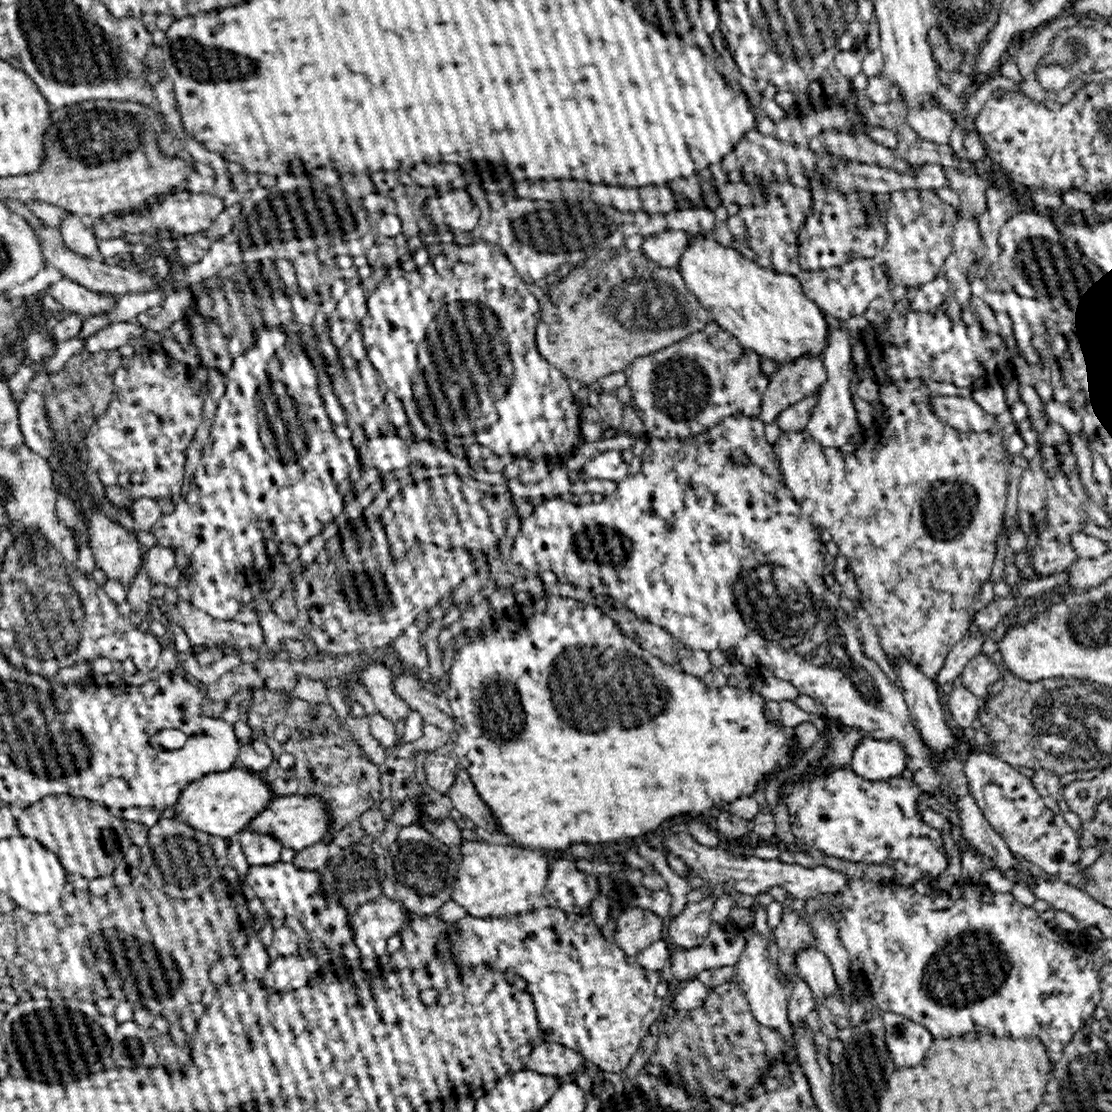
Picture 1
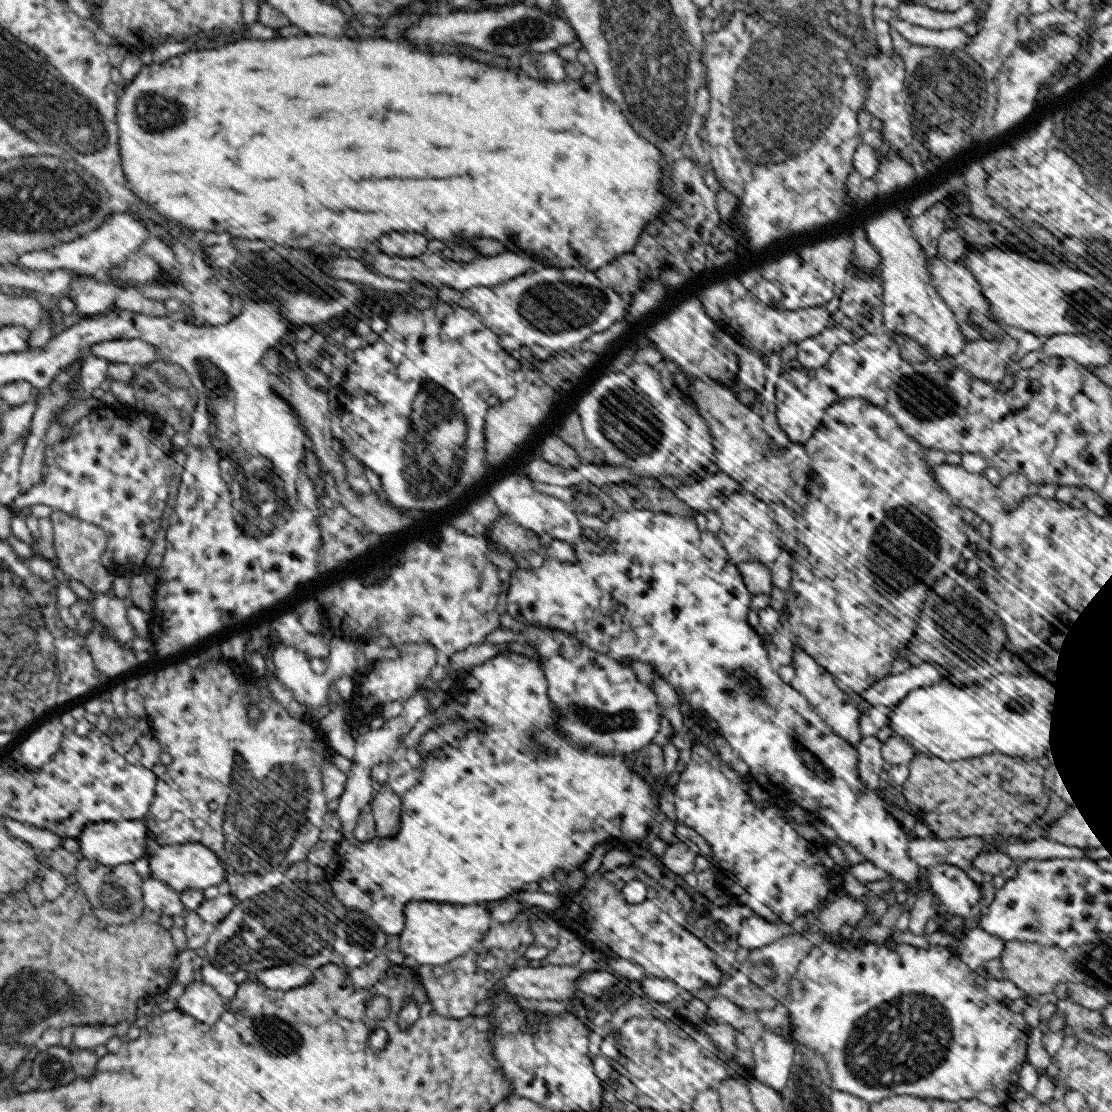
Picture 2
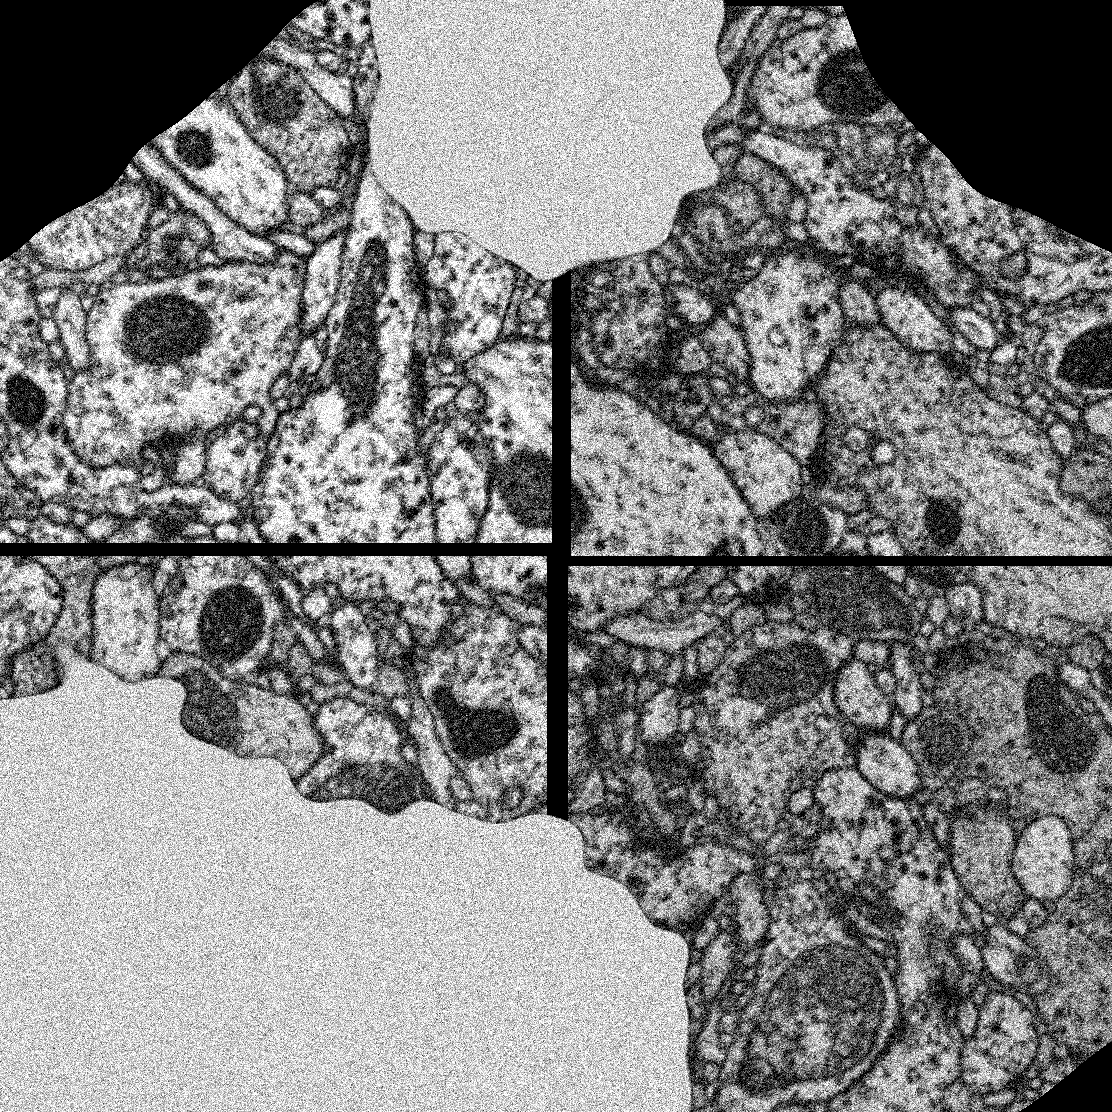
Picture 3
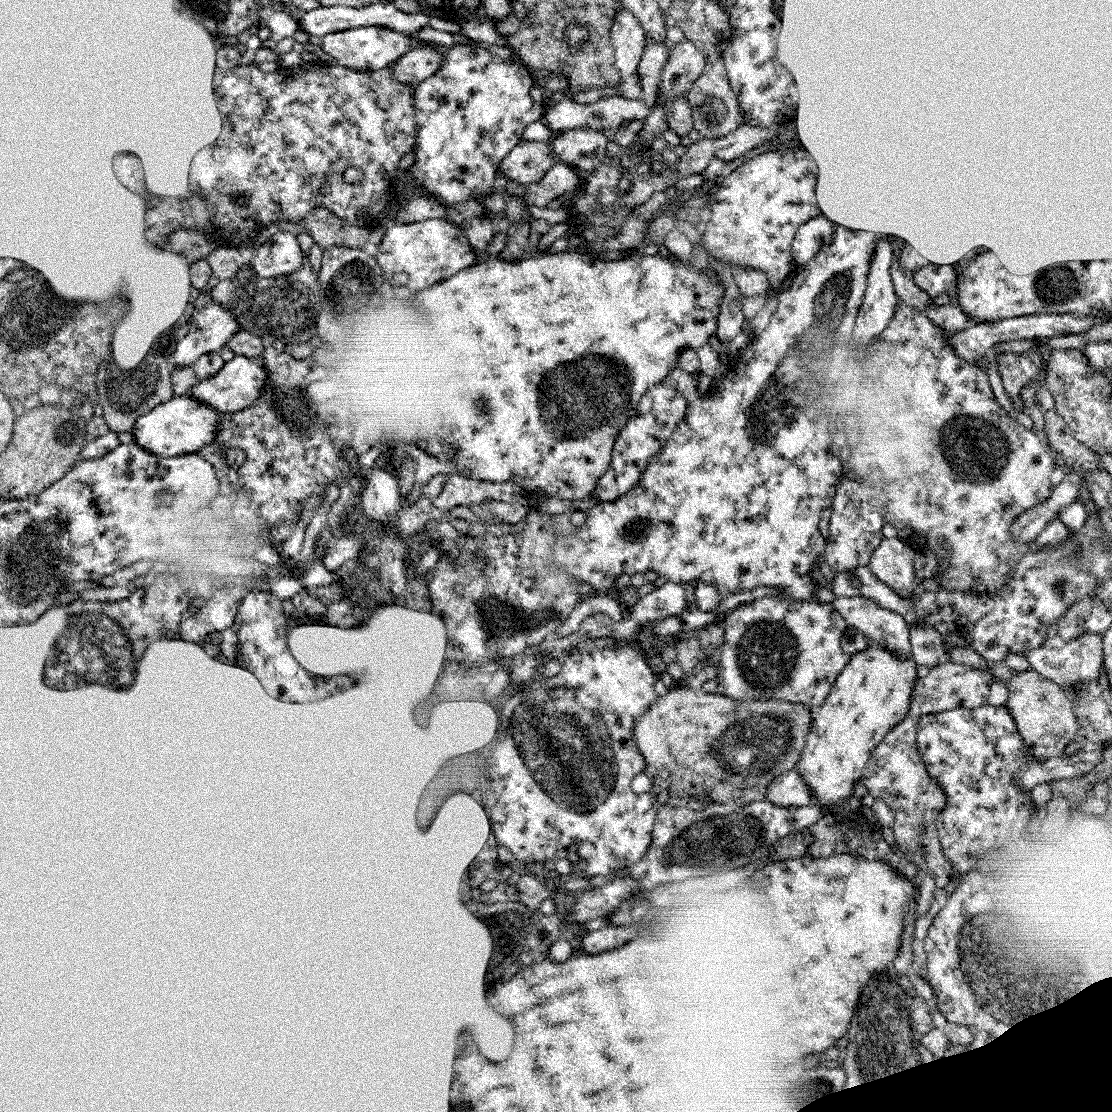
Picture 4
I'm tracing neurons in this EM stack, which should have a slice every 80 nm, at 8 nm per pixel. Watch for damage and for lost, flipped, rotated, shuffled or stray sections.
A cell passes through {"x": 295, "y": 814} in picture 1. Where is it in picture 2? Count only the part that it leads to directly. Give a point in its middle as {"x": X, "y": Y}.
{"x": 187, "y": 866}

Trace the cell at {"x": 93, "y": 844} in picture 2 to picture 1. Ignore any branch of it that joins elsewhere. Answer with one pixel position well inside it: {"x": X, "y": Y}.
{"x": 222, "y": 805}

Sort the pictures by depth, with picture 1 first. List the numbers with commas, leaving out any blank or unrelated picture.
1, 4, 3, 2

